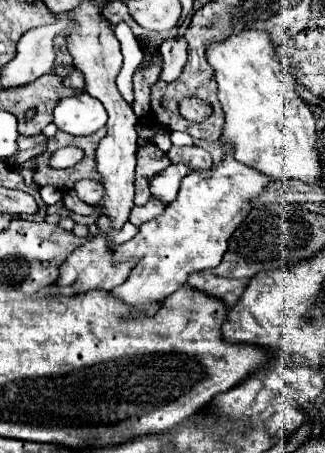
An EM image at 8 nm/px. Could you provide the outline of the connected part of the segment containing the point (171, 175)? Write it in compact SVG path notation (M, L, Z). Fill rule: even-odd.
M171 164L167 170L159 172L159 174L149 182L151 198L153 198L153 200L159 200L161 204L167 206L171 200L175 200L179 182L181 182L187 174L189 174L189 168L185 168L185 164Z

